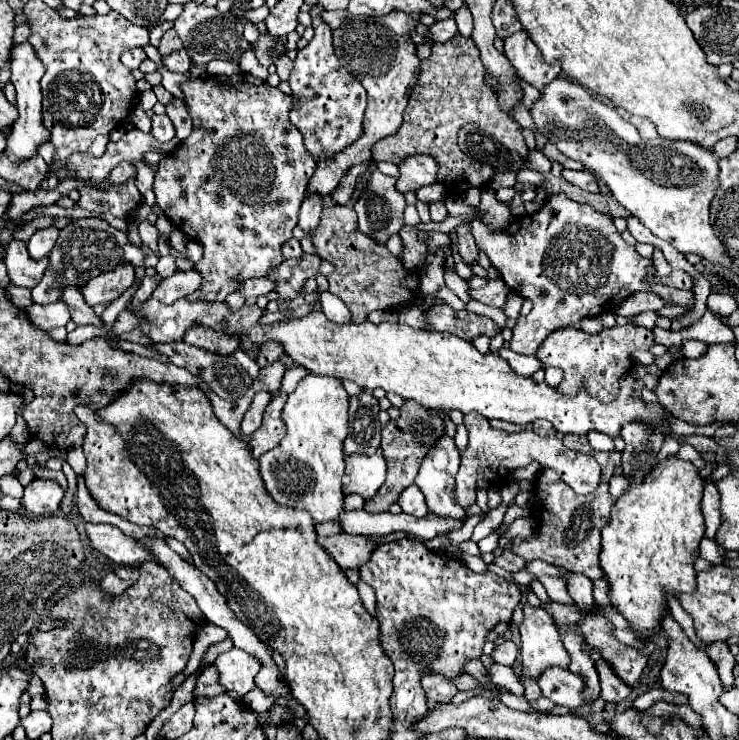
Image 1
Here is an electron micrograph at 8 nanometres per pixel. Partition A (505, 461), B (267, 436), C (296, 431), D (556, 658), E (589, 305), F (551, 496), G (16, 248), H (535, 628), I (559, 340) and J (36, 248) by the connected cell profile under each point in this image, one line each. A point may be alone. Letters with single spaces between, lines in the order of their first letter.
A
B
C
D H
E
F
G
I
J

